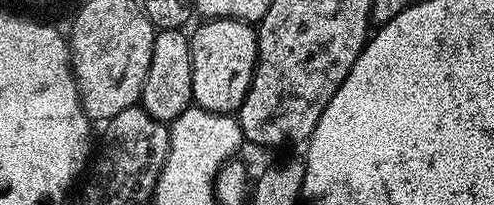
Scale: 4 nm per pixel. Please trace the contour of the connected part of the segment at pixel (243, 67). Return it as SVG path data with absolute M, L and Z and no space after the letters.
M206 19L201 24L195 33L189 34L190 96L193 104L207 113L229 114L236 105L234 80L238 73L248 75L254 70L258 53L256 33L242 19Z

